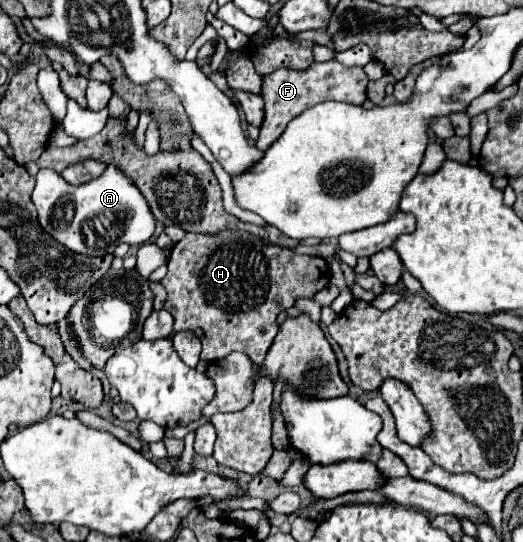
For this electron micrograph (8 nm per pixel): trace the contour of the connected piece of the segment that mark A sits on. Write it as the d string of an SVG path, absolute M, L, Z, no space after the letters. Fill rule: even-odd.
M106 167L106 171L80 187L70 185L60 173L50 169L40 169L36 175L36 187L32 191L32 201L38 211L40 227L52 235L58 243L66 249L80 253L80 255L104 255L112 253L118 243L140 245L146 243L154 235L154 215L148 209L146 199L142 193L126 179L126 175L116 167ZM94 217L102 221L104 231L98 231L94 225ZM60 223L66 225L60 225ZM98 241L104 241L104 247Z

